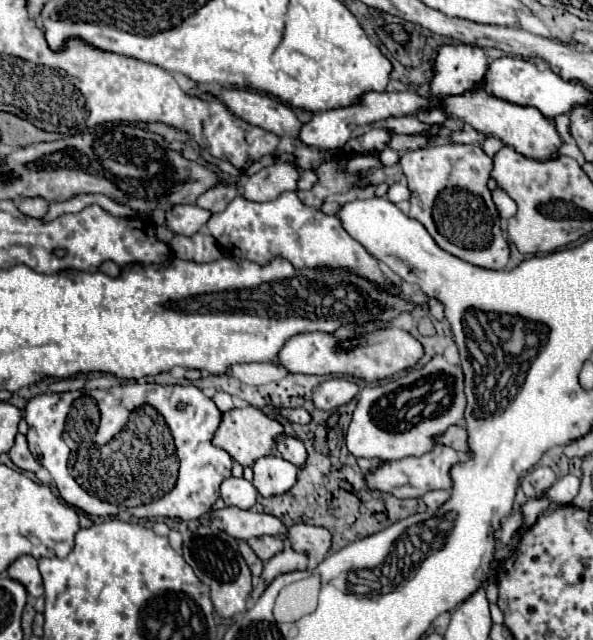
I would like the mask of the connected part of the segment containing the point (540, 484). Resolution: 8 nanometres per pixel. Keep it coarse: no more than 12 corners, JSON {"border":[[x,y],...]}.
{"border":[[537,467],[529,481],[537,491],[545,491],[557,481],[551,467]]}

